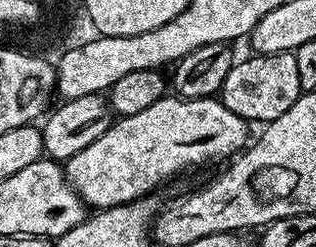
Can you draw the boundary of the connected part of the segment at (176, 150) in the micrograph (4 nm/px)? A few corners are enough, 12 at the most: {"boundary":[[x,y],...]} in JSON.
{"boundary":[[165,97],[63,164],[89,208],[249,146],[219,98]]}

